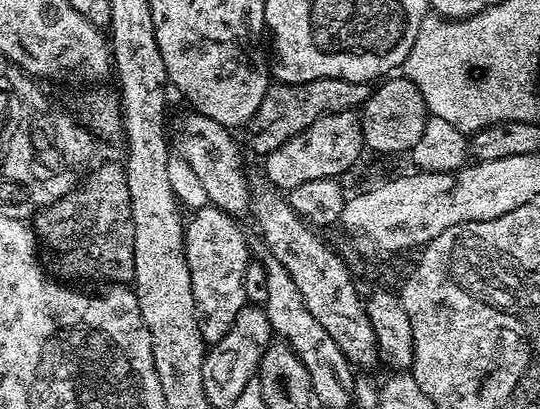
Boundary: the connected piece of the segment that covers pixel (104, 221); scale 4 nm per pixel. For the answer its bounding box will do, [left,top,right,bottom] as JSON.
[32,164,134,285]

